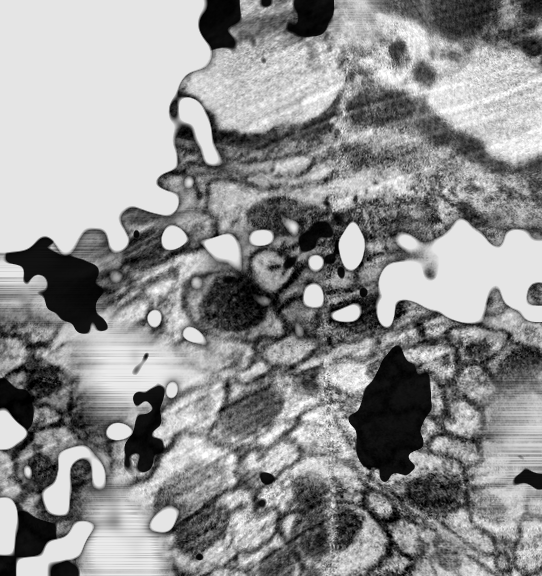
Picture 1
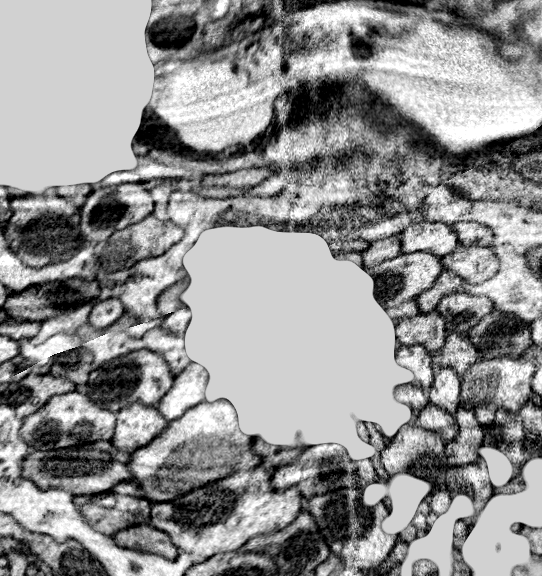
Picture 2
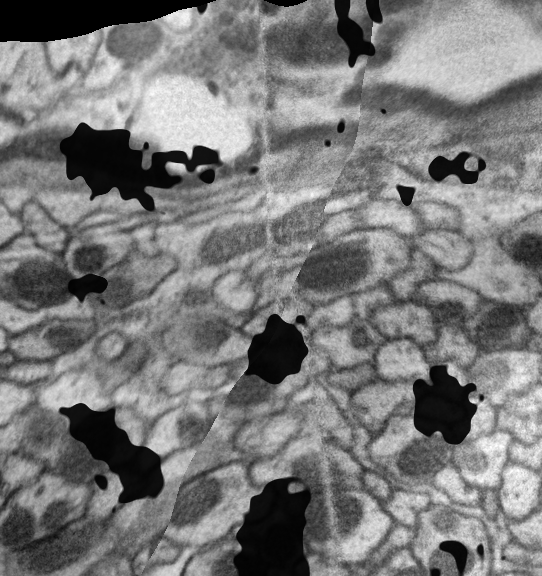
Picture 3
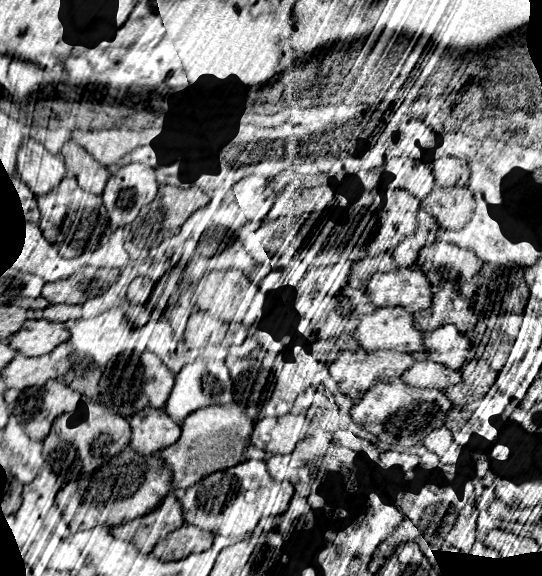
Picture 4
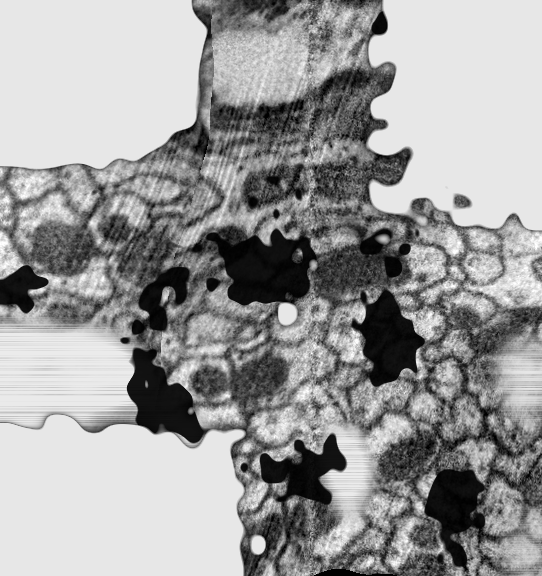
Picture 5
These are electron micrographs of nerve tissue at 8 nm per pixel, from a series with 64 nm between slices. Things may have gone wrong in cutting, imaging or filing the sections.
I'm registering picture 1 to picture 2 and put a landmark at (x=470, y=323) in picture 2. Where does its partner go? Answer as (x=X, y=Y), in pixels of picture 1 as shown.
(x=488, y=355)

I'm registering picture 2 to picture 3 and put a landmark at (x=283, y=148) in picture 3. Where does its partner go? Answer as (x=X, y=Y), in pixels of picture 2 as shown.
(x=301, y=123)

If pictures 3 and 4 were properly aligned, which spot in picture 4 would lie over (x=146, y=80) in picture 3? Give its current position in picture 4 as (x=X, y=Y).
(x=168, y=1)

